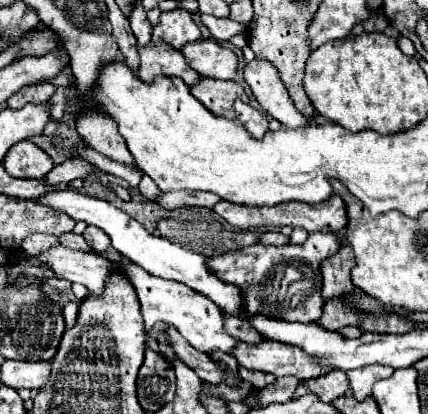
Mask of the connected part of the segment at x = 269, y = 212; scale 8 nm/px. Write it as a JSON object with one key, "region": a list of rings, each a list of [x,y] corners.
{"region":[[[334,195],[328,201],[318,203],[318,205],[304,205],[300,201],[288,201],[288,203],[280,203],[280,205],[274,205],[274,207],[252,207],[252,205],[236,205],[236,203],[230,203],[230,201],[220,201],[220,203],[214,205],[214,211],[224,221],[228,221],[230,225],[240,227],[240,229],[290,225],[290,227],[306,229],[308,233],[316,233],[316,231],[320,231],[320,233],[330,233],[330,231],[342,233],[348,225],[348,211],[346,211],[344,199],[340,199],[338,195]]]}

